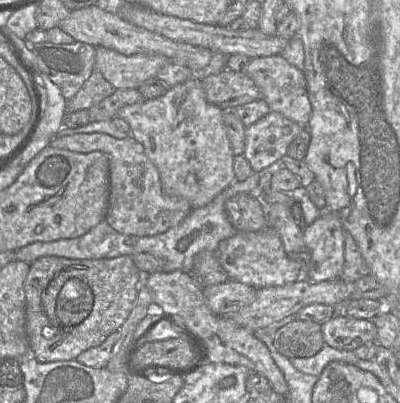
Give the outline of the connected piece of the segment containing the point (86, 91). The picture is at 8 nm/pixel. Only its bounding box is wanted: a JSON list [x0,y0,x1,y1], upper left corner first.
[66,68,115,113]

